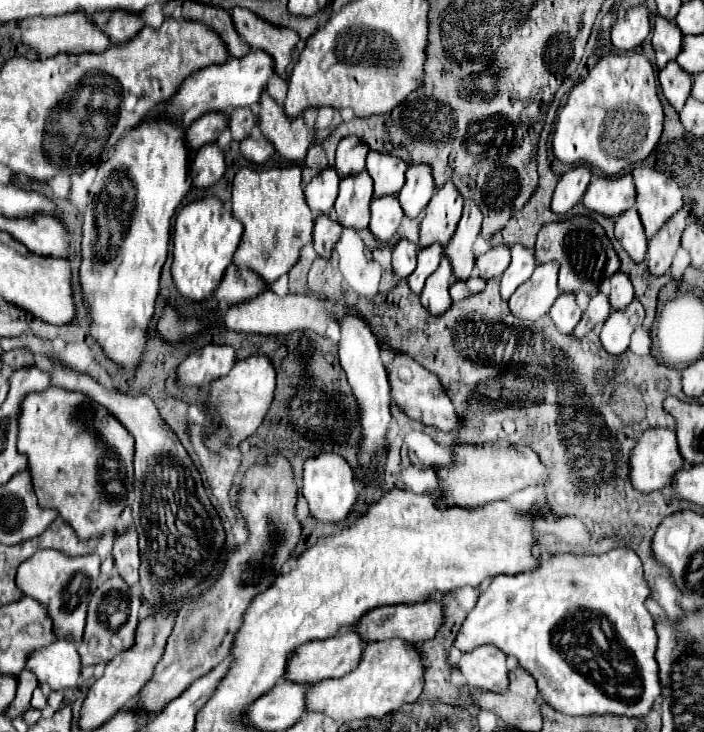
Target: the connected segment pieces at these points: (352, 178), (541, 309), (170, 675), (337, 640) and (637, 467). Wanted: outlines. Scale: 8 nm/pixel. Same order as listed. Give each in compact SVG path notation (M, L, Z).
M367 171L343 177L339 183L339 197L335 203L337 221L343 227L367 229L367 223L371 219L369 209L371 201L373 201L373 183Z
M559 263L539 265L531 279L509 297L511 313L529 321L537 321L541 315L545 315L559 295L557 275Z
M281 455L273 457L267 465L253 465L245 473L239 509L251 533L249 541L245 545L237 545L227 555L227 565L221 571L217 583L197 601L185 603L179 611L173 633L165 647L165 655L155 667L151 683L147 683L139 693L139 705L145 711L161 711L193 681L207 675L229 655L235 631L241 625L241 617L247 605L257 593L263 593L271 587L275 575L281 571L283 563L289 559L293 547L299 541L301 525L293 511L297 503L297 489L299 487L293 479L291 467Z
M355 629L343 631L329 639L317 639L309 641L303 647L297 647L293 657L287 663L287 679L297 683L319 683L329 677L341 677L355 669L355 663L359 663L359 655L363 655L363 639L359 639L359 633Z
M675 429L645 431L631 453L631 481L633 487L651 493L671 485L675 471L683 469Z

